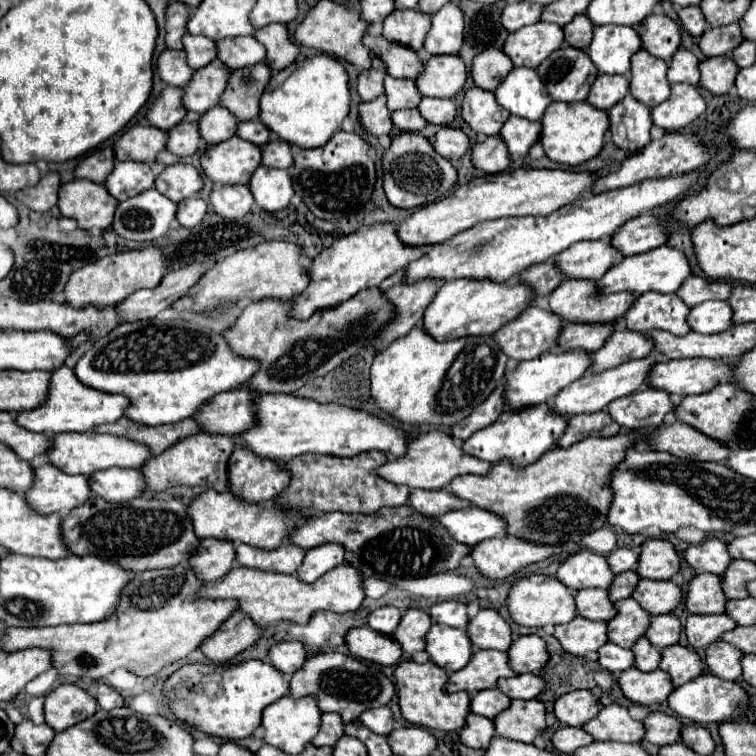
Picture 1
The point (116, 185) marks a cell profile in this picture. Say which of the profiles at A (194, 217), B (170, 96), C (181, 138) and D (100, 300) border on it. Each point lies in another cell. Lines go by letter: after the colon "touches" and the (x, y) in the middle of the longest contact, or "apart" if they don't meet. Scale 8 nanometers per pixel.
A: apart
B: apart
C: apart
D: apart

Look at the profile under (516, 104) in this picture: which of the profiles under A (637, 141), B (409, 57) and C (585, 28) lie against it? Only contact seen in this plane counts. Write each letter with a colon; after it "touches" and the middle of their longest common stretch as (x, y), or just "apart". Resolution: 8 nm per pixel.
A: apart
B: apart
C: apart

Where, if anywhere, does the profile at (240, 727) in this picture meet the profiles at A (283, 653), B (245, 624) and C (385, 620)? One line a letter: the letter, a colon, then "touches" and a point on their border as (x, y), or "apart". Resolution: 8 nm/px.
A: touches (278, 669)
B: touches (217, 663)
C: apart

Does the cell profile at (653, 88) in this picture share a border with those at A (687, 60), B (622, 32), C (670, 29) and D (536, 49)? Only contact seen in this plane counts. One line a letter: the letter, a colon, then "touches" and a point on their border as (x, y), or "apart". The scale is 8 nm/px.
A: touches (666, 74)
B: touches (630, 60)
C: touches (654, 55)
D: apart

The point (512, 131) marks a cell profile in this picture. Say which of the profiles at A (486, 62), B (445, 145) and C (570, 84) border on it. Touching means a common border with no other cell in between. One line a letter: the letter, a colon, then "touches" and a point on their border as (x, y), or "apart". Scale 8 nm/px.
A: apart
B: apart
C: apart

